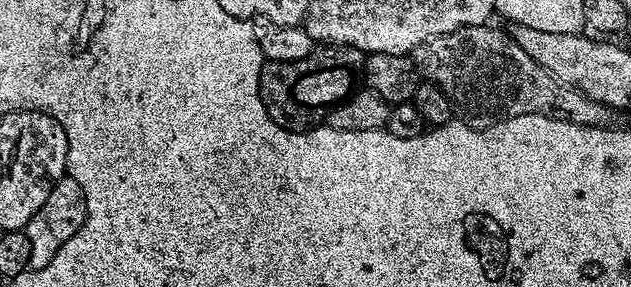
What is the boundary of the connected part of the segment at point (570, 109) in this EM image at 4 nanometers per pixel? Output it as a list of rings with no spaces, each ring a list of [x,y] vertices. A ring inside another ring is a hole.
[[[492,24],[482,26],[467,26],[458,28],[454,32],[446,32],[442,36],[423,42],[414,52],[414,61],[419,73],[427,81],[433,82],[438,88],[446,92],[452,101],[455,117],[475,130],[485,130],[496,126],[505,118],[526,116],[527,114],[541,114],[558,120],[573,122],[579,126],[596,126],[608,128],[613,125],[613,111],[603,102],[595,102],[579,90],[566,86],[551,74],[542,64],[538,64],[511,36],[511,33],[495,30]]]

